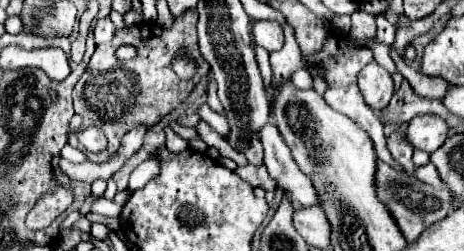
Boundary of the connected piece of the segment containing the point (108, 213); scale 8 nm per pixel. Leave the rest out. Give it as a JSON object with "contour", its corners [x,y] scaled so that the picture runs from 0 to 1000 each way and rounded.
{"contour":[[[216,785],[216,793],[207,793],[207,801],[198,809],[194,841],[198,841],[198,849],[211,849],[211,857],[224,857],[224,865],[254,865],[259,841],[263,841],[263,825],[250,817],[246,801],[233,801],[233,793]]]}

